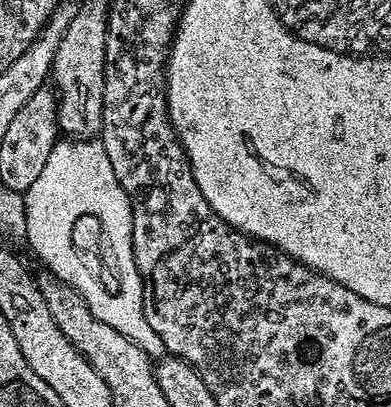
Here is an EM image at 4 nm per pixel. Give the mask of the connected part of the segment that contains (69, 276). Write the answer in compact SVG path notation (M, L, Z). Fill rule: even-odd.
M58 139L55 147L51 147L51 156L47 158L47 164L43 166L43 172L39 174L35 183L24 194L27 207L27 235L24 240L33 248L33 253L39 260L45 263L44 268L58 277L61 282L67 283L73 289L79 291L88 303L88 309L103 323L115 327L127 339L131 339L150 358L157 359L165 353L165 344L159 335L155 335L151 323L147 323L145 314L145 290L141 276L137 273L137 264L133 258L133 212L131 203L119 183L115 179L115 167L111 167L111 159L107 159L107 151L99 139ZM80 217L94 217L101 228L101 237L109 244L109 257L117 268L118 293L111 293L101 284L87 281L87 269L81 265L77 253L73 250L73 224Z

